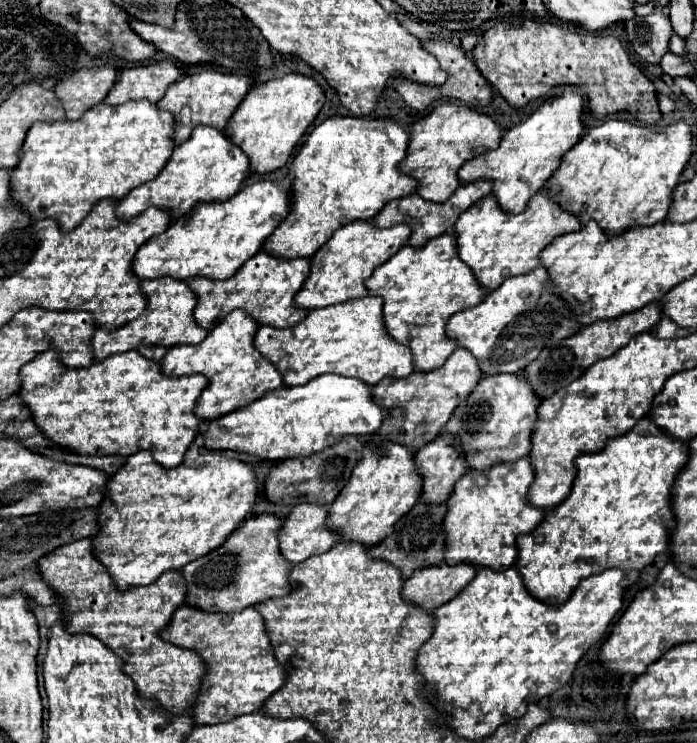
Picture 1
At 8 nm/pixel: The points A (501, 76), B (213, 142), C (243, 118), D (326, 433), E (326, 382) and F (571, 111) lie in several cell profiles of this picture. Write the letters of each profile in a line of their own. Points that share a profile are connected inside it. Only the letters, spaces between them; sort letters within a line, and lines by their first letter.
A
B
C
D E
F

